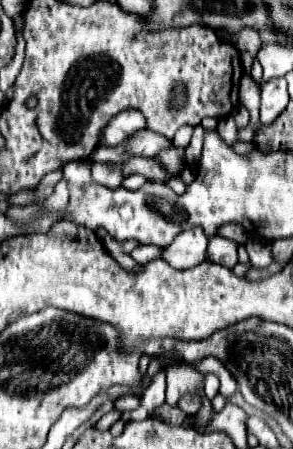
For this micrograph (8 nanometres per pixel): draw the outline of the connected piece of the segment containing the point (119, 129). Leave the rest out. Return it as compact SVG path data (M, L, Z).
M127 109L127 111L119 113L115 119L111 119L111 123L107 125L107 131L103 131L101 143L117 145L117 143L125 141L129 135L133 135L145 127L147 127L147 123L145 123L143 113L137 109Z

